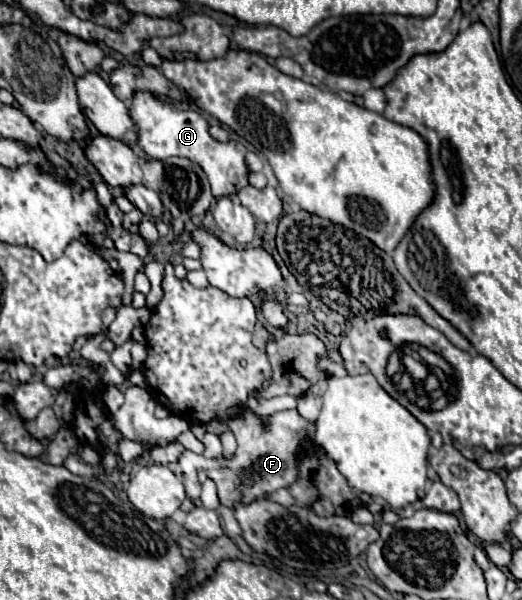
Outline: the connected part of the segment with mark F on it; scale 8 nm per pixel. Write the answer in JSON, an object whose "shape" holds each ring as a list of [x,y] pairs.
{"shape":[[[296,409],[280,411],[270,417],[258,417],[252,411],[244,411],[236,417],[230,417],[226,425],[238,439],[238,449],[232,457],[208,459],[194,451],[184,451],[179,465],[183,473],[183,485],[186,495],[192,501],[200,499],[200,489],[204,479],[212,479],[218,485],[218,497],[224,507],[234,507],[236,503],[254,503],[260,499],[268,499],[274,491],[282,487],[290,487],[298,481],[298,449],[302,445],[304,433],[312,431],[314,425],[304,421]]]}

